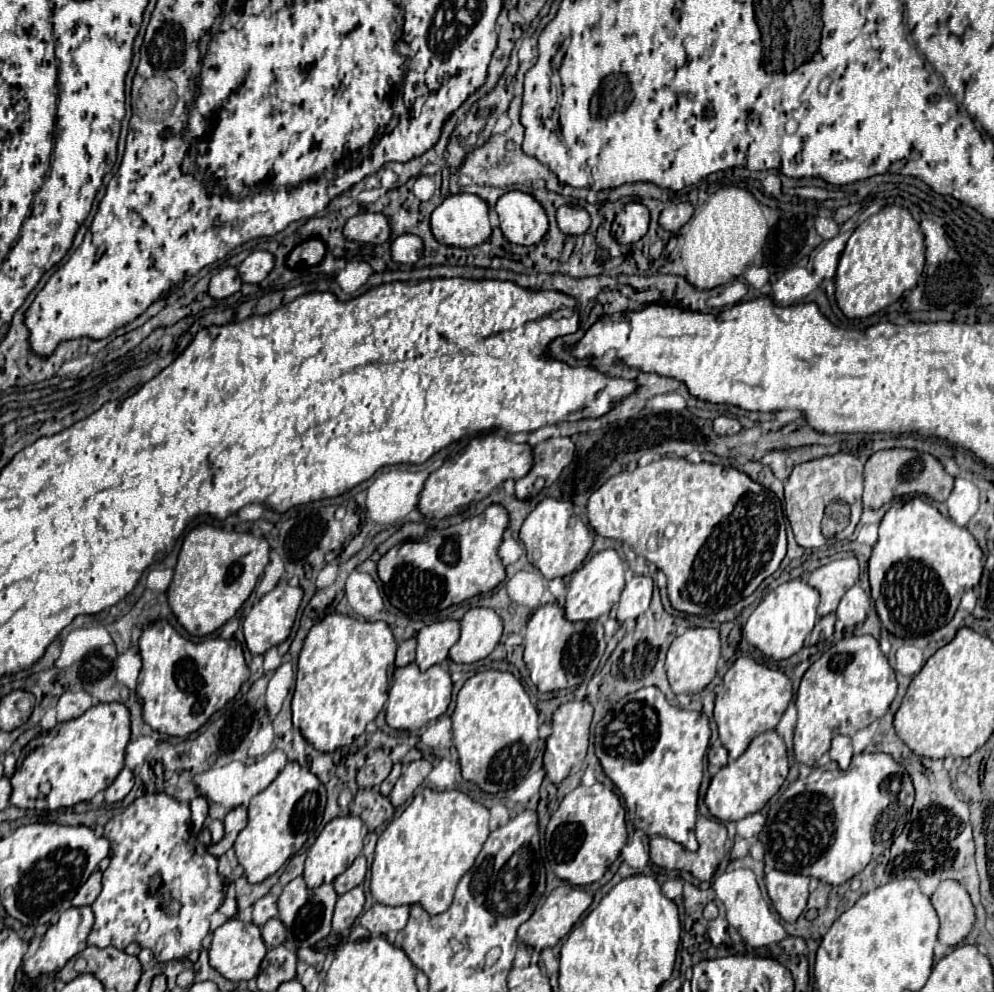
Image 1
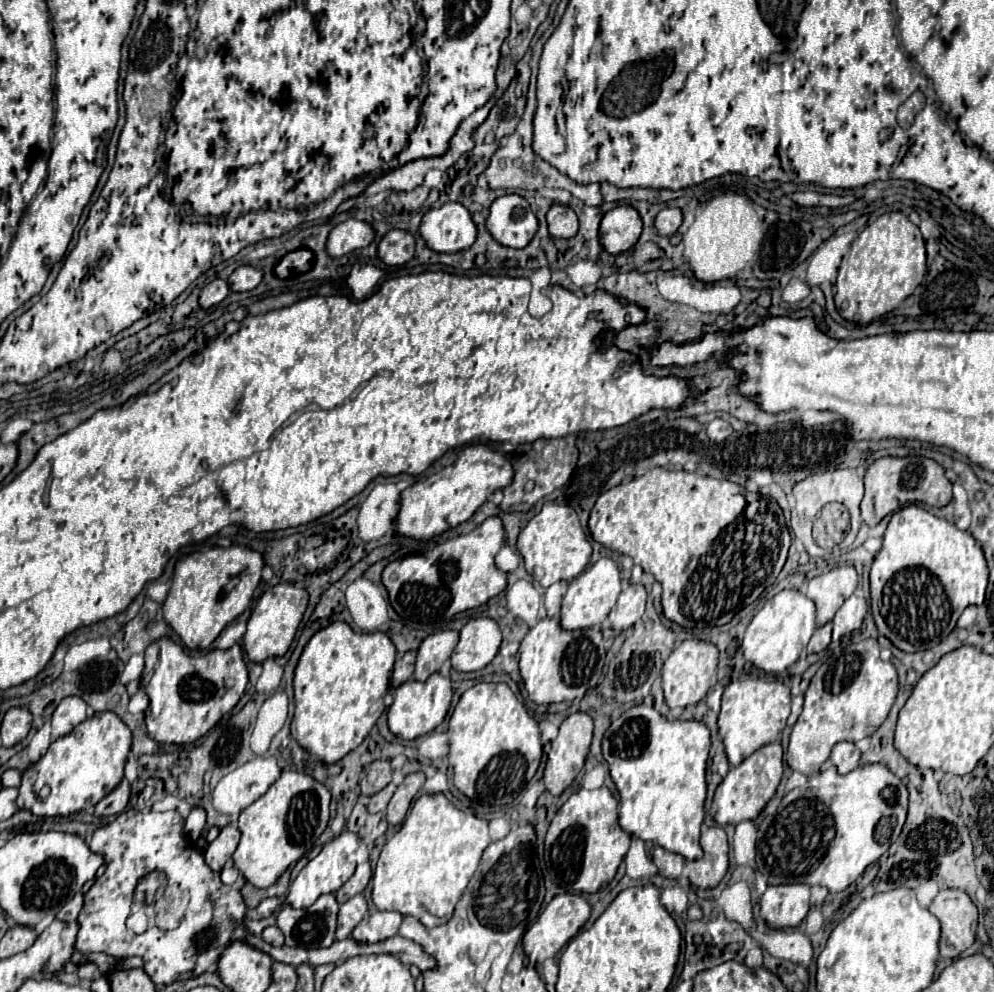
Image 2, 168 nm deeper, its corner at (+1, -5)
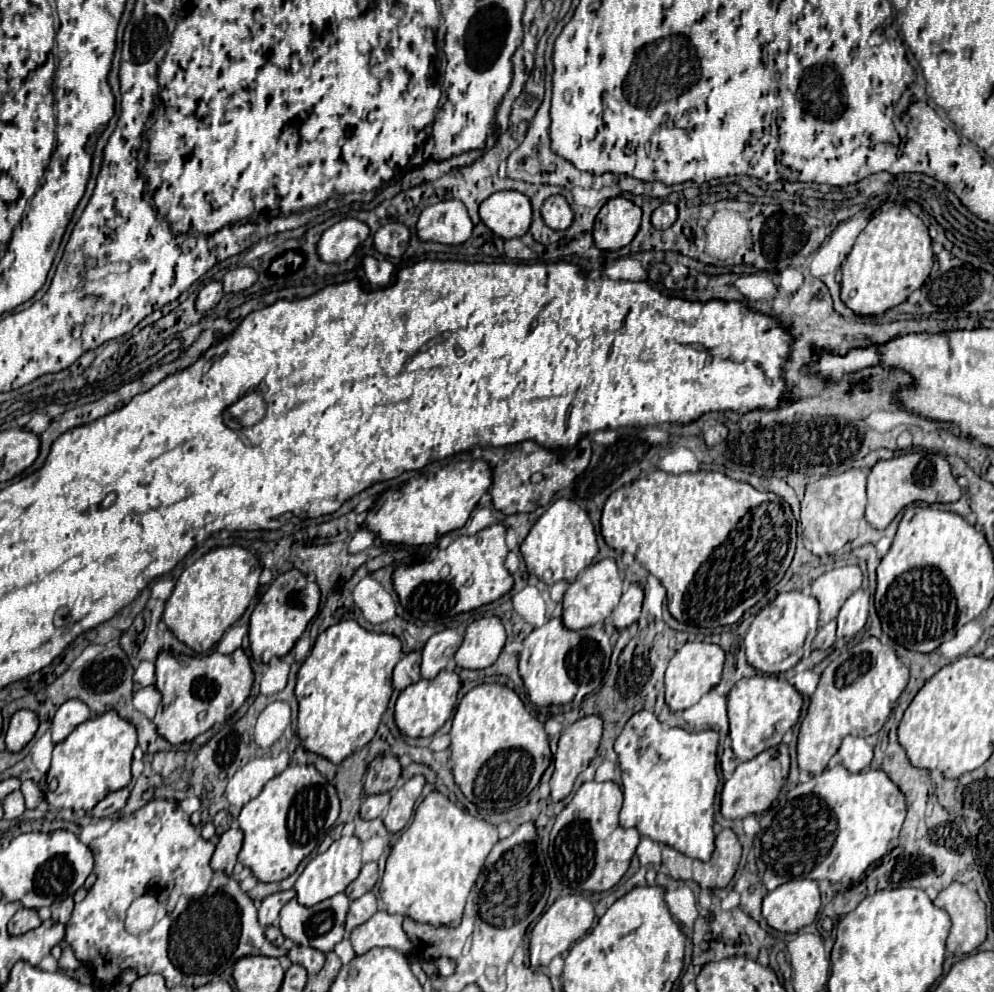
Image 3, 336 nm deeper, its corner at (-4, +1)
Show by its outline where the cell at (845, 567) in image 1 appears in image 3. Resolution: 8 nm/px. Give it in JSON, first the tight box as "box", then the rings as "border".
{"box":[812,564,862,624],"border":[[[856,564],[824,572],[812,582],[812,596],[820,602],[820,622],[826,624],[836,618],[842,604],[862,584],[862,572]]]}

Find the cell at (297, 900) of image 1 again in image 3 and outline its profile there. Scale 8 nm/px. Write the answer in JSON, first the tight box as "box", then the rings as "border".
{"box":[280,894,350,952],"border":[[[336,894],[332,898],[326,898],[324,902],[318,902],[316,906],[300,906],[296,898],[292,898],[282,910],[280,910],[280,930],[286,938],[294,940],[300,946],[310,946],[320,952],[330,952],[342,938],[344,938],[344,920],[348,912],[350,900],[346,894]]]}

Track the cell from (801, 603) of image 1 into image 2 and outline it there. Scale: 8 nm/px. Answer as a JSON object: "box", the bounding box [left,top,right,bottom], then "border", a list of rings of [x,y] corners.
{"box":[741,590,815,674],"border":[[[783,590],[769,598],[763,608],[753,616],[741,642],[747,662],[763,672],[779,674],[799,660],[801,650],[807,646],[815,630],[815,602],[797,590]]]}

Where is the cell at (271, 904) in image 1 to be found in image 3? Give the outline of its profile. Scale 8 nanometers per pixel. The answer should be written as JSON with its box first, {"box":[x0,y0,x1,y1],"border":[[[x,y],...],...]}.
{"box":[258,890,296,926],"border":[[[286,890],[286,892],[276,892],[276,894],[270,894],[268,898],[262,900],[260,908],[258,908],[258,920],[262,926],[270,926],[278,920],[278,914],[282,910],[282,906],[292,900],[296,896],[294,890]]]}

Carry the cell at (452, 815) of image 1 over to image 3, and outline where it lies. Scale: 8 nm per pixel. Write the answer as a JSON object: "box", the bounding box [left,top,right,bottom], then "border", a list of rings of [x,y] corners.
{"box":[380,790,496,926],"border":[[[438,790],[430,792],[418,804],[414,820],[404,828],[386,860],[380,882],[380,898],[386,910],[432,926],[458,926],[466,898],[496,842],[494,824],[470,816]]]}

